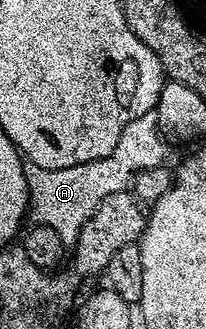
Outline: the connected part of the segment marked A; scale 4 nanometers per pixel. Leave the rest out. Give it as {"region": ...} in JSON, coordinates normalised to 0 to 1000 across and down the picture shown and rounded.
{"region":[[[743,334],[621,368],[563,429],[553,456],[515,474],[408,498],[364,498],[354,508],[199,508],[131,492],[107,526],[126,544],[141,638],[184,650],[180,675],[272,696],[301,729],[354,729],[383,690],[437,663],[442,641],[495,608],[573,581],[617,578],[670,520],[762,508],[791,492],[786,422],[767,404],[777,407],[767,340]]]}

